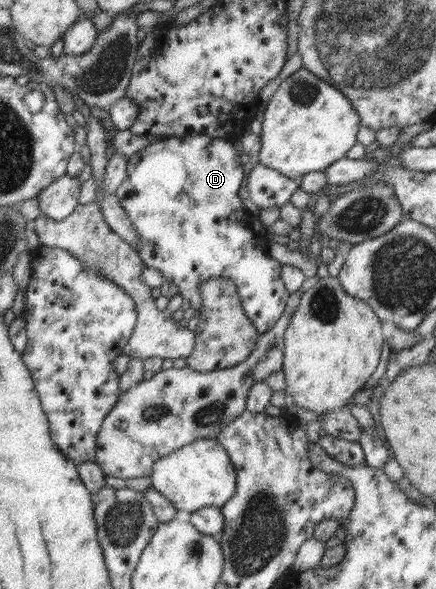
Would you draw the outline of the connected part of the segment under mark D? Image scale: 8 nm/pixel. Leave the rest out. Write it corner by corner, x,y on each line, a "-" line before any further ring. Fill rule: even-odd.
188,135
188,137
168,136
163,140
156,140
154,143
149,143
144,149
134,152
127,159
127,174
128,177
120,184
116,190
115,196
118,198
123,210
129,215
132,225
137,233
137,247
134,249
143,259
143,262
148,267
153,267
162,273
164,281
174,284
179,289
179,294
190,301
190,305
197,311
201,309
200,285
213,278
225,278
232,281
232,284
237,287
238,295
240,296
242,309
245,311
246,317
254,324
258,333
263,334
265,331
272,329
278,318
283,314
284,307
290,292
285,288
281,279
281,265
278,261
271,258
268,254
270,235
266,226
258,221
252,223
252,216
248,216
248,210
238,197
238,189
242,187
244,176
248,172
248,168
240,162
240,155
234,149
234,143
226,138
210,138
206,135

